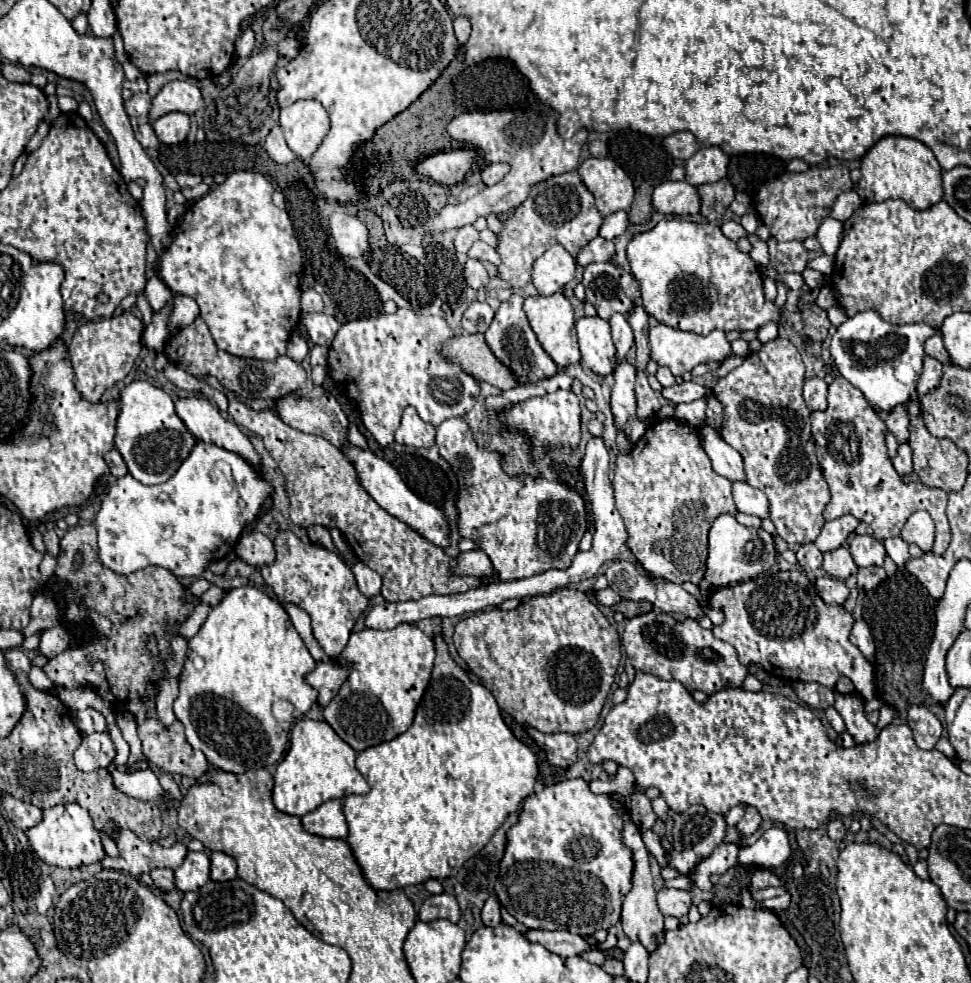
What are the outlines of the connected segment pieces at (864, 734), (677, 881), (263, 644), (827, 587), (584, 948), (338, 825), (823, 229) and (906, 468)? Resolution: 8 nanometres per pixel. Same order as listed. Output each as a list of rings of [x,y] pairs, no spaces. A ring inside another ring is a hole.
[[[852,692],[852,694],[838,694],[834,708],[842,716],[848,734],[854,738],[856,744],[872,742],[878,736],[878,728],[870,724],[864,716],[864,700]]]
[[[678,876],[678,878],[674,878],[674,880],[666,880],[664,886],[666,886],[666,888],[680,888],[680,890],[690,892],[690,890],[692,890],[692,878],[690,878],[690,876]]]
[[[254,586],[234,588],[218,606],[210,610],[200,632],[188,642],[188,654],[180,674],[180,696],[174,702],[174,714],[184,724],[190,746],[202,750],[210,766],[222,772],[244,774],[248,770],[278,764],[286,754],[290,726],[280,724],[272,716],[272,704],[276,700],[288,700],[294,704],[294,718],[302,718],[318,698],[318,692],[304,680],[314,666],[314,658],[304,646],[300,634],[294,630],[290,616],[280,602],[272,600]]]
[[[824,576],[824,578],[816,578],[814,582],[816,582],[818,594],[820,594],[820,596],[824,598],[824,602],[828,602],[828,604],[844,604],[846,598],[850,596],[850,588],[846,586],[844,580]]]
[[[528,930],[526,932],[526,938],[530,942],[538,942],[542,944],[546,950],[558,954],[560,958],[570,958],[570,956],[582,956],[586,954],[592,946],[576,936],[576,934],[570,934],[568,930],[564,932],[548,932],[548,930]]]
[[[328,800],[314,812],[302,818],[304,830],[310,834],[318,834],[324,838],[346,838],[348,836],[348,822],[342,812],[340,800]]]
[[[824,218],[816,238],[822,244],[822,252],[834,256],[840,246],[840,238],[842,238],[842,222],[836,218]]]
[[[908,444],[898,446],[898,456],[892,462],[894,462],[894,468],[900,476],[912,474],[912,450],[910,450],[910,446]]]

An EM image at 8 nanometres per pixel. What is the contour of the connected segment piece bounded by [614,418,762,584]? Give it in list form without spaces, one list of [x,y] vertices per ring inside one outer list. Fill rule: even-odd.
[[[674,418],[652,424],[628,456],[618,456],[614,474],[614,496],[616,508],[626,524],[626,544],[630,552],[636,556],[636,560],[642,564],[646,572],[674,584],[700,584],[704,580],[708,558],[708,528],[712,524],[710,520],[716,520],[720,514],[728,512],[734,514],[738,522],[745,526],[761,528],[760,518],[736,510],[732,502],[732,484],[730,480],[718,476],[712,470],[710,460],[702,450],[698,430],[686,424],[678,424]]]

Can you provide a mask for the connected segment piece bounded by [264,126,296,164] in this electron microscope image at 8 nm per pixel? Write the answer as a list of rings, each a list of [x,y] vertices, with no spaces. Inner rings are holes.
[[[274,126],[274,128],[272,128],[272,132],[268,134],[268,138],[266,138],[266,142],[264,142],[264,148],[266,148],[268,156],[270,156],[274,162],[278,162],[278,164],[290,164],[292,160],[296,160],[296,154],[288,148],[280,126]]]

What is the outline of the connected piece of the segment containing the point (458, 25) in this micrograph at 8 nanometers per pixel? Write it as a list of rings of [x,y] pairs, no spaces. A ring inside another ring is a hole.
[[[456,18],[456,20],[454,20],[454,34],[456,34],[460,46],[464,46],[464,44],[468,42],[470,26],[468,26],[468,20],[466,20],[466,18]]]

